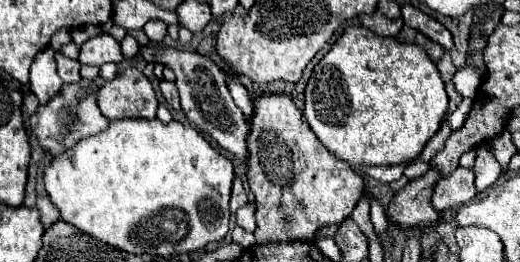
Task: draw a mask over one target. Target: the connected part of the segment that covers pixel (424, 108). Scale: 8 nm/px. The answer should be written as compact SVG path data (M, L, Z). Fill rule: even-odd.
M346 27L318 67L314 67L304 95L304 119L322 145L350 165L408 165L440 129L448 111L444 81L424 49L412 43L400 43L394 37L376 37L366 27Z

